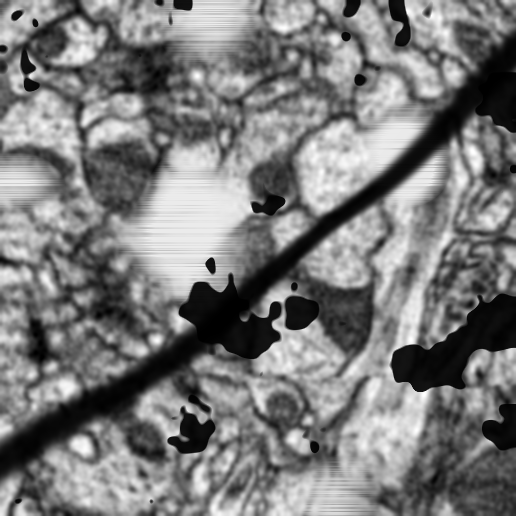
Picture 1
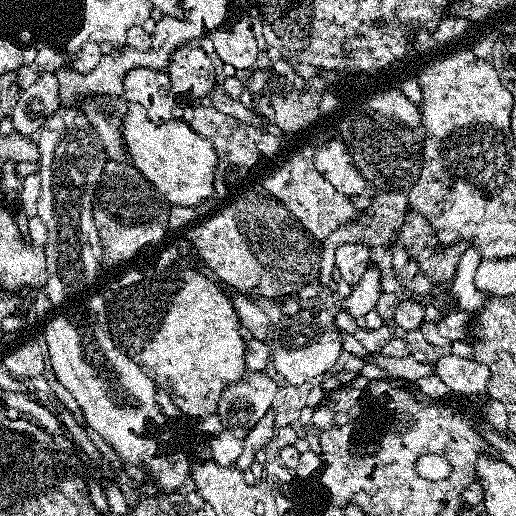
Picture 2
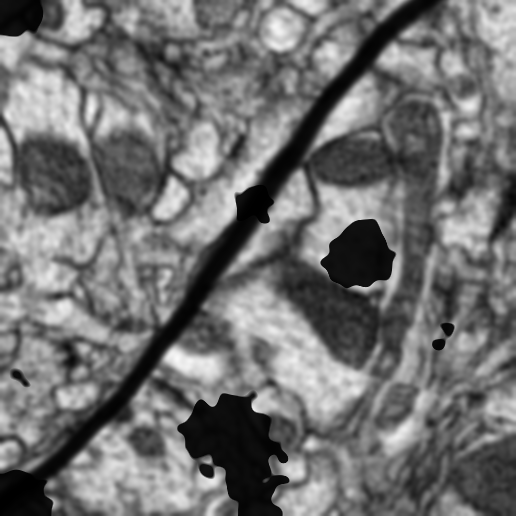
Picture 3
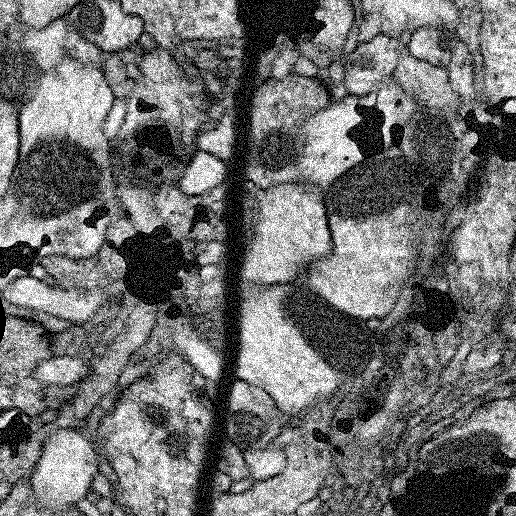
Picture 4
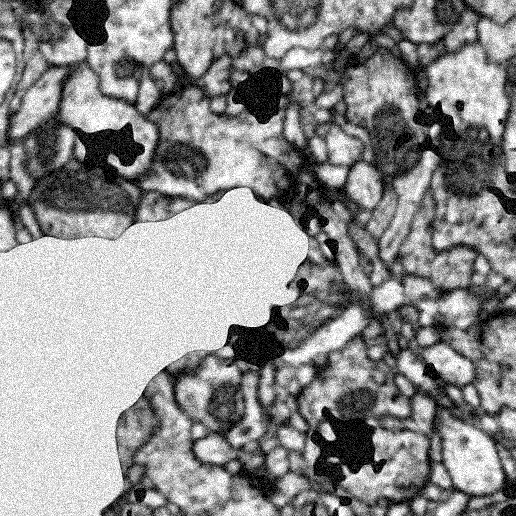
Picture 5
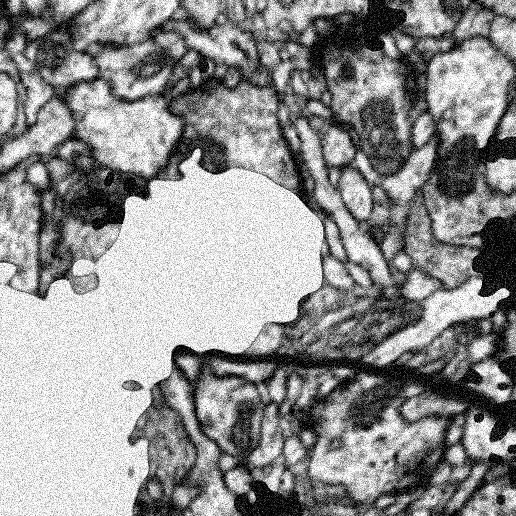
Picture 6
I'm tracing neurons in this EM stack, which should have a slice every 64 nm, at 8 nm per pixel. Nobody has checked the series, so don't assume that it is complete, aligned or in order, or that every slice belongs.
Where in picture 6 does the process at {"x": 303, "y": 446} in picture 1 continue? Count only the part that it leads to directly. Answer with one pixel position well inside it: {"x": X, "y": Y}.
{"x": 238, "y": 481}

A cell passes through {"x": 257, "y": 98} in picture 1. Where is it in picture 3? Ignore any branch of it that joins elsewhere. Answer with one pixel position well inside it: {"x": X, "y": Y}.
{"x": 312, "y": 82}

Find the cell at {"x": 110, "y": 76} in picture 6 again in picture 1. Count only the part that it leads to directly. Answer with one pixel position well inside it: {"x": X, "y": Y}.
{"x": 381, "y": 92}

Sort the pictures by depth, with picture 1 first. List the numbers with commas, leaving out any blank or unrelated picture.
1, 2, 3, 4, 5, 6

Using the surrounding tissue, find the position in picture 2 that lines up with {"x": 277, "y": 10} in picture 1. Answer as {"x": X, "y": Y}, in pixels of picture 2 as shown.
{"x": 244, "y": 45}

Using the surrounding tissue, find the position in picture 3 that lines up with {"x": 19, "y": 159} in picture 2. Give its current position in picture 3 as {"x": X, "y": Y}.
{"x": 473, "y": 139}

